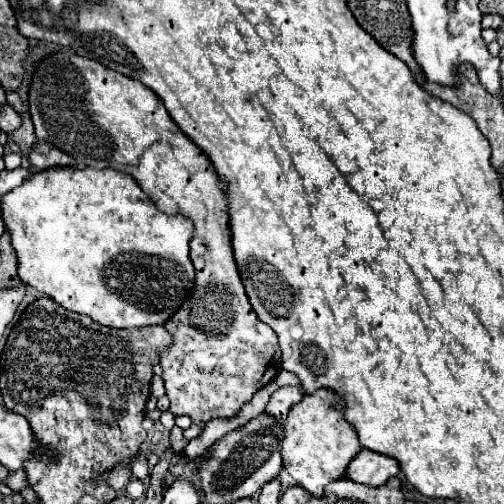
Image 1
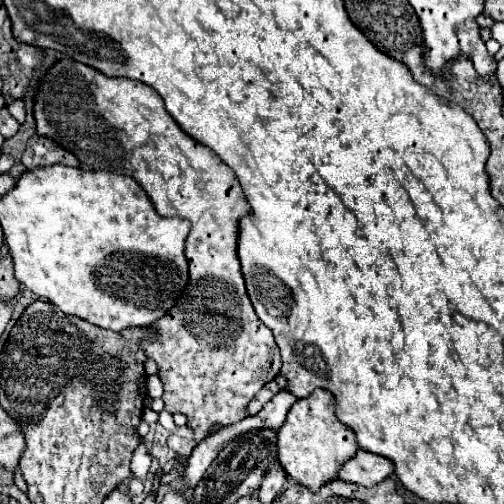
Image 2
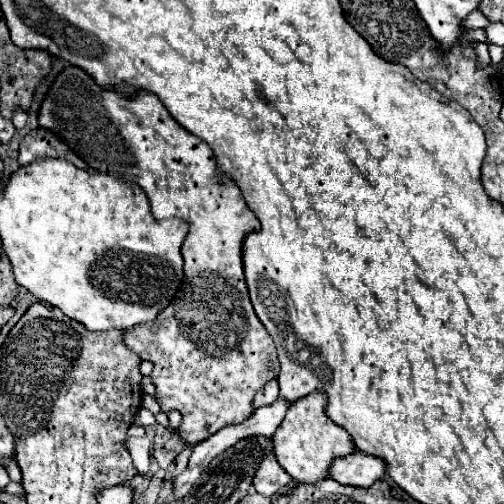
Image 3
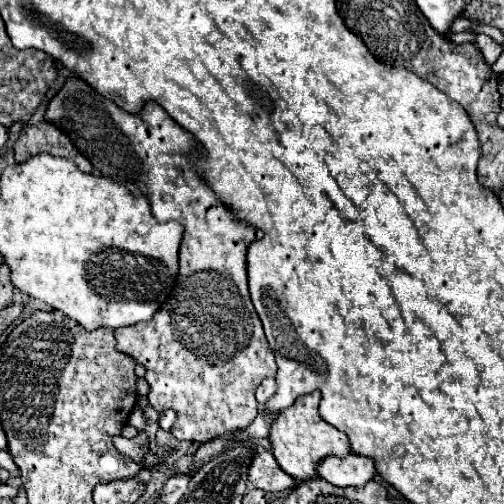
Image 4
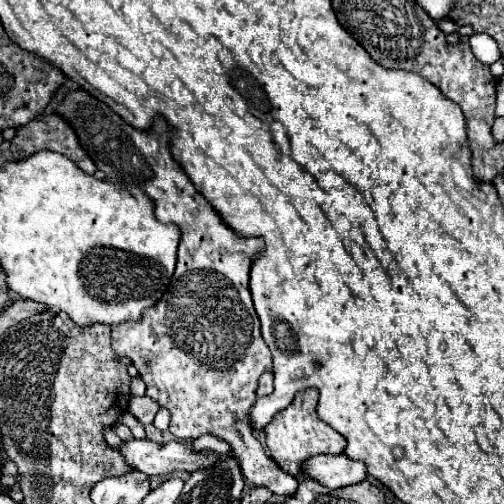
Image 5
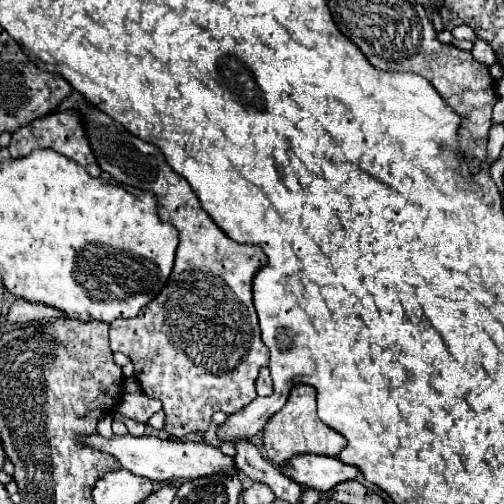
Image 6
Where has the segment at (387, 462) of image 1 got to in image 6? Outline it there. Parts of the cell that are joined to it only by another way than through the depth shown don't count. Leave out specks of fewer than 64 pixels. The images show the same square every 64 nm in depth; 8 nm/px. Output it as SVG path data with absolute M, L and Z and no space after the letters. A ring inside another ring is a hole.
M316 454L292 456L288 464L280 466L280 472L292 478L300 486L314 488L320 492L326 492L332 486L344 480L354 480L358 476L358 468L340 464L336 458L316 456Z

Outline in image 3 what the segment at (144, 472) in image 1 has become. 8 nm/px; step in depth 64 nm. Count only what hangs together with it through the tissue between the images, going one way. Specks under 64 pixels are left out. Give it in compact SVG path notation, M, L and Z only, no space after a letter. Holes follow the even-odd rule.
M142 436L142 438L128 438L124 442L124 446L128 448L138 472L144 474L149 469L150 464L150 440L146 436Z

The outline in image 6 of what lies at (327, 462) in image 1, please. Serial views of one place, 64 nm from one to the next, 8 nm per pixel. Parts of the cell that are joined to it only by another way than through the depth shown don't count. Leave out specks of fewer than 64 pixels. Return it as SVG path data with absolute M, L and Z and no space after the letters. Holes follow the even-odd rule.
M296 384L290 390L284 408L278 410L264 426L262 442L264 442L266 456L274 464L284 464L284 460L288 460L288 456L296 456L296 454L338 456L340 450L346 446L346 438L342 434L338 434L336 430L332 430L330 426L326 426L316 416L316 390L306 384Z

